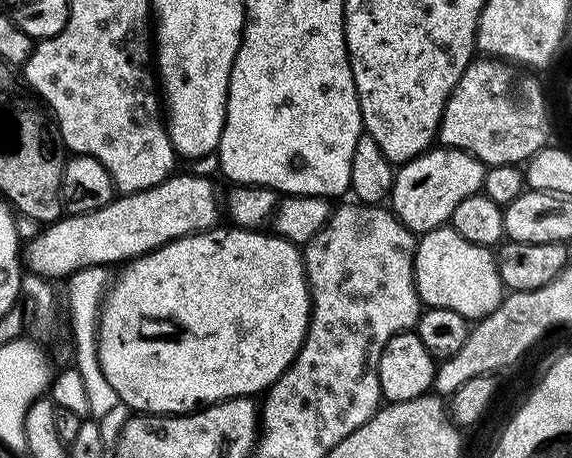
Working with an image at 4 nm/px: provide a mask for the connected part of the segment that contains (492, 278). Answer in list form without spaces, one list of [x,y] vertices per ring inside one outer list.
[[[450,227],[430,230],[418,238],[415,246],[415,286],[424,306],[457,311],[457,315],[471,323],[489,316],[505,296],[495,253],[486,245],[461,239],[461,235]]]

